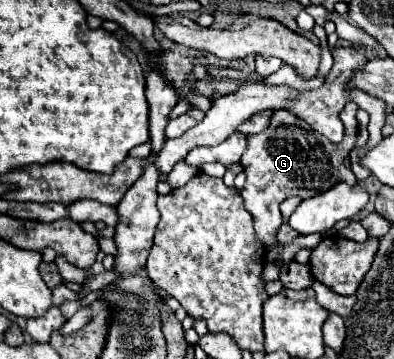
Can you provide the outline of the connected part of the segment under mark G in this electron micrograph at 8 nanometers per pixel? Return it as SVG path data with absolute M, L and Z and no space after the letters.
M346 102L340 114L340 120L344 122L344 128L346 128L344 140L340 144L330 142L328 138L312 130L306 120L298 118L296 114L290 114L288 110L274 112L270 126L264 132L248 136L248 146L240 162L246 172L246 186L240 194L244 198L246 210L254 216L256 238L266 248L272 248L278 244L276 234L280 224L276 220L276 208L280 206L282 200L290 196L312 198L316 194L330 190L338 182L346 182L348 186L356 184L356 176L352 174L352 170L344 166L344 158L354 148L356 134L358 134L356 112L358 112L358 104Z

